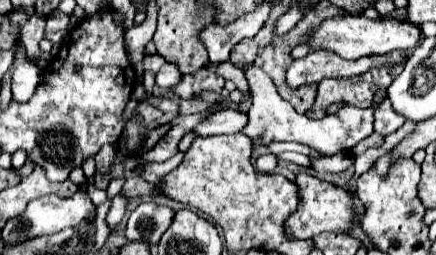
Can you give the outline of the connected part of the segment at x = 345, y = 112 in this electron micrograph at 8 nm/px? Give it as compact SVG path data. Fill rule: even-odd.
M249 66L245 68L245 76L253 92L253 106L249 108L249 124L243 130L243 134L247 134L249 138L263 136L263 144L271 140L299 142L319 152L321 156L333 156L333 154L352 149L363 138L363 134L373 134L373 110L371 108L363 110L363 108L345 106L339 112L325 116L323 120L311 120L305 114L297 114L295 108L291 108L291 104L287 104L287 100L279 96L275 84L271 84L271 78L261 68Z

